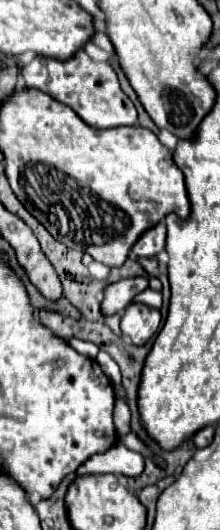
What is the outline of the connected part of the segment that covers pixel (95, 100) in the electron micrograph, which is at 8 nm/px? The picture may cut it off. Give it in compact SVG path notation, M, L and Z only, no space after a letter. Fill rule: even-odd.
M79 51L69 61L57 61L51 57L35 57L31 63L23 65L21 77L29 89L37 89L53 97L55 101L71 107L89 127L111 129L121 125L133 125L137 111L133 101L123 93L117 73L109 65L111 55L102 55L102 62L91 59L85 51Z

